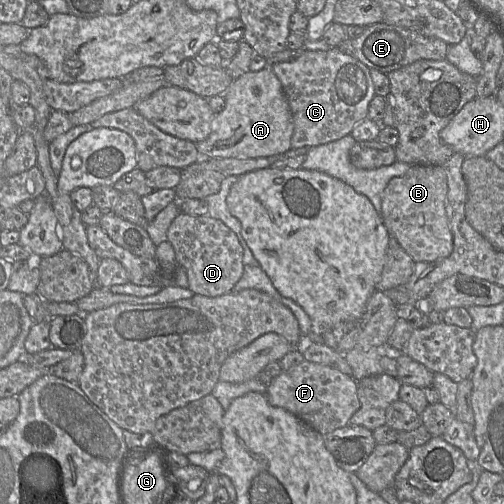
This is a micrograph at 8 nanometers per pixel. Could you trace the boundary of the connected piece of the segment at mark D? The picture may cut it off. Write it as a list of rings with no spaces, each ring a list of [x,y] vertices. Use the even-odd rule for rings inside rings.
[[[181,212],[171,223],[167,239],[175,250],[178,266],[187,272],[188,288],[195,295],[217,297],[232,292],[243,274],[243,248],[237,235],[221,220]]]

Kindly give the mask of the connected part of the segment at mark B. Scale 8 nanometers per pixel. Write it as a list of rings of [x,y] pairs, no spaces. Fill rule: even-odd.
[[[411,165],[403,176],[392,178],[382,193],[383,223],[415,262],[443,259],[453,251],[453,234],[445,210],[447,192],[447,176],[442,166]]]

